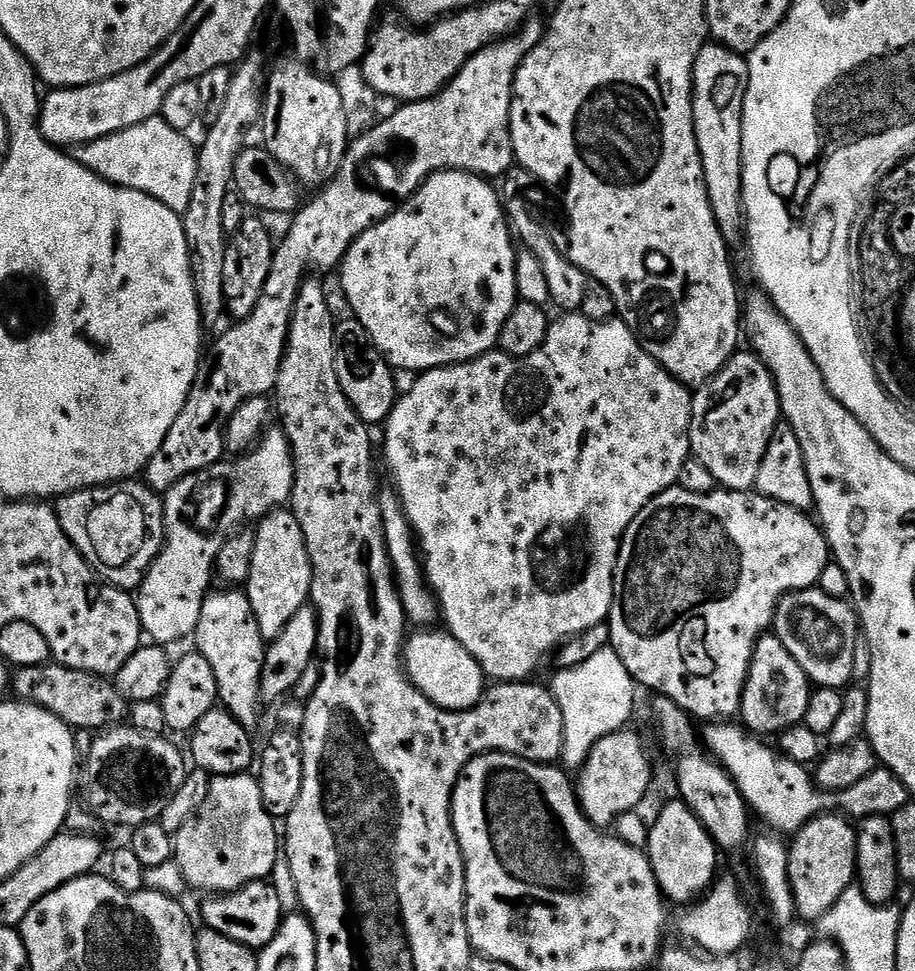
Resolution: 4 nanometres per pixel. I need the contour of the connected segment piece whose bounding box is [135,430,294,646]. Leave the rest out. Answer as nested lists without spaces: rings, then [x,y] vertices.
[[[269,430],[265,432],[264,439],[252,449],[251,452],[233,459],[229,462],[221,462],[218,464],[211,464],[210,467],[204,468],[201,472],[195,472],[190,474],[186,478],[182,478],[169,492],[163,497],[164,501],[164,547],[160,549],[160,555],[157,556],[156,561],[148,567],[148,571],[144,573],[144,580],[140,583],[138,589],[138,595],[135,597],[136,605],[140,611],[140,627],[146,630],[153,636],[151,638],[157,645],[169,646],[175,640],[184,640],[193,635],[198,626],[198,618],[202,614],[202,602],[204,597],[208,595],[210,589],[214,584],[214,573],[216,571],[216,559],[218,554],[222,550],[222,546],[232,536],[235,536],[237,531],[245,527],[244,524],[247,520],[251,522],[258,522],[264,516],[267,516],[269,512],[275,512],[277,508],[283,508],[292,499],[292,487],[294,486],[294,462],[292,461],[292,447],[288,441],[288,436],[283,430]]]

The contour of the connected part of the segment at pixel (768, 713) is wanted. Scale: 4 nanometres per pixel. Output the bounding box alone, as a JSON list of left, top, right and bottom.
[739,635,813,737]

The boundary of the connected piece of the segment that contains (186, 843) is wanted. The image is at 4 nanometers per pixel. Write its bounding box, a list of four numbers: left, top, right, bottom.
[174,774,282,894]

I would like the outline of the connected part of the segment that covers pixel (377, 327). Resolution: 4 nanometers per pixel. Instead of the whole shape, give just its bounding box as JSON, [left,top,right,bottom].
[340,172,518,374]

